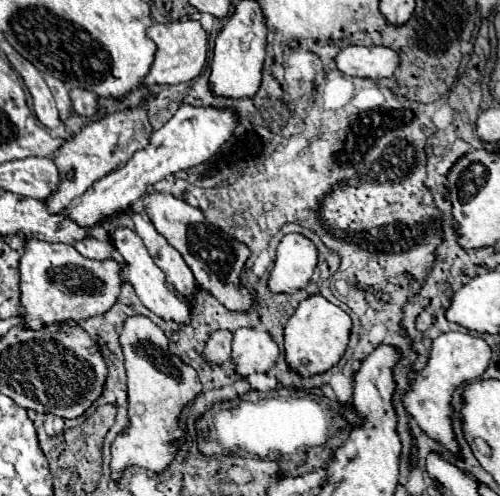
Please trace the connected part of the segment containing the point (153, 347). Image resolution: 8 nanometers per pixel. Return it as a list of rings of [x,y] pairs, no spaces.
[[[129,316],[119,336],[127,370],[127,400],[129,400],[129,426],[117,434],[111,444],[111,478],[121,480],[125,468],[137,466],[153,474],[161,474],[185,444],[185,430],[179,426],[181,410],[193,402],[203,386],[197,372],[169,352],[165,332],[147,316]]]

